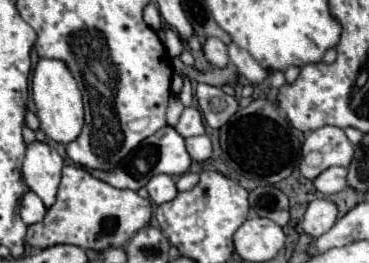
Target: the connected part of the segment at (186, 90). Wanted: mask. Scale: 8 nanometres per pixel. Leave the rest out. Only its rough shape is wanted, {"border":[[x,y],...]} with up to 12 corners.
{"border":[[183,77],[183,87],[179,94],[185,107],[193,103],[191,80]]}

